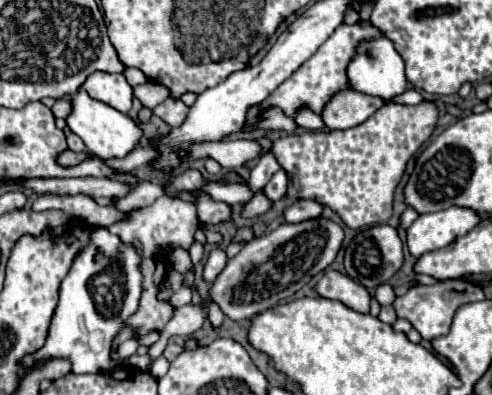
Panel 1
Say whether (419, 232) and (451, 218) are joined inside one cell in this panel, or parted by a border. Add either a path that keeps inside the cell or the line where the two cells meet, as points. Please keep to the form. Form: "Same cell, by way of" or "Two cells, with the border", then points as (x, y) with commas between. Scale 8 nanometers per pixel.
Same cell, by way of (434, 223), (447, 223)

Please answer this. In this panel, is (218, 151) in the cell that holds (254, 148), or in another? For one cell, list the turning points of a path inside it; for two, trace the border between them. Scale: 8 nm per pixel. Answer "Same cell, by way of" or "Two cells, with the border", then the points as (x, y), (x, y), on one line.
Same cell, by way of (236, 146)

